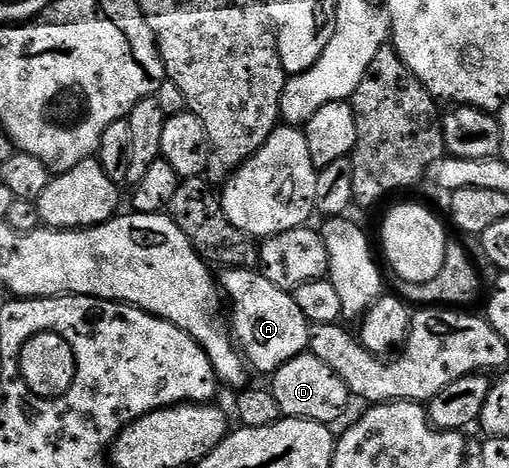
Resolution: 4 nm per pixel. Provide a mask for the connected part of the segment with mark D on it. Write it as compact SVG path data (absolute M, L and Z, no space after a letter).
M310 351L298 354L298 358L290 358L286 366L271 373L270 390L278 402L278 410L281 417L298 418L310 422L322 422L329 426L336 426L336 423L348 412L348 403L353 403L354 397L348 391L346 382L326 366L326 362L314 358Z

